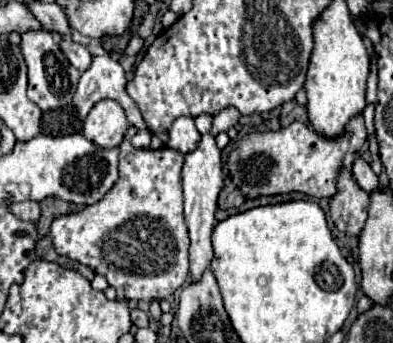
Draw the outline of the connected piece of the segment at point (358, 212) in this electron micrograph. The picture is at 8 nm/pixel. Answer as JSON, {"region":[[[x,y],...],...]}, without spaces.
{"region":[[[339,172],[339,192],[331,198],[331,220],[349,236],[359,236],[367,220],[369,196],[357,186],[355,178],[347,172]]]}

